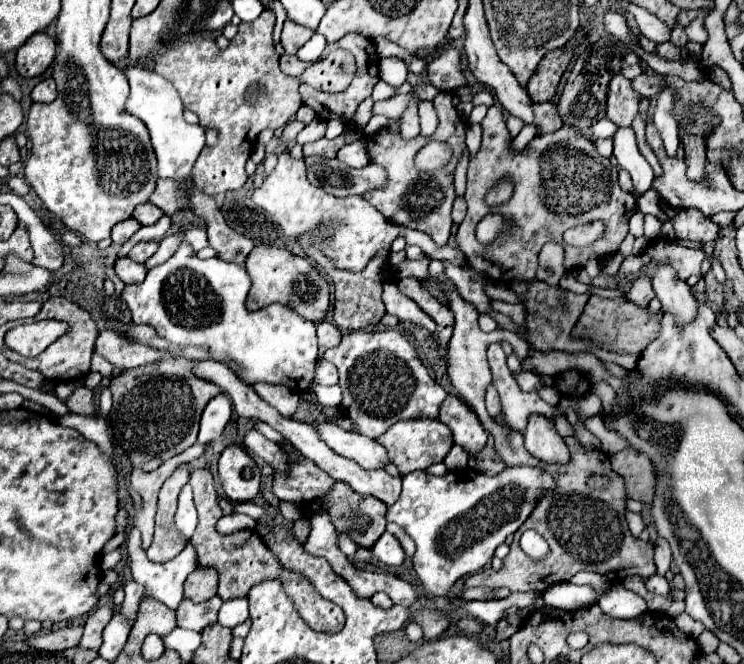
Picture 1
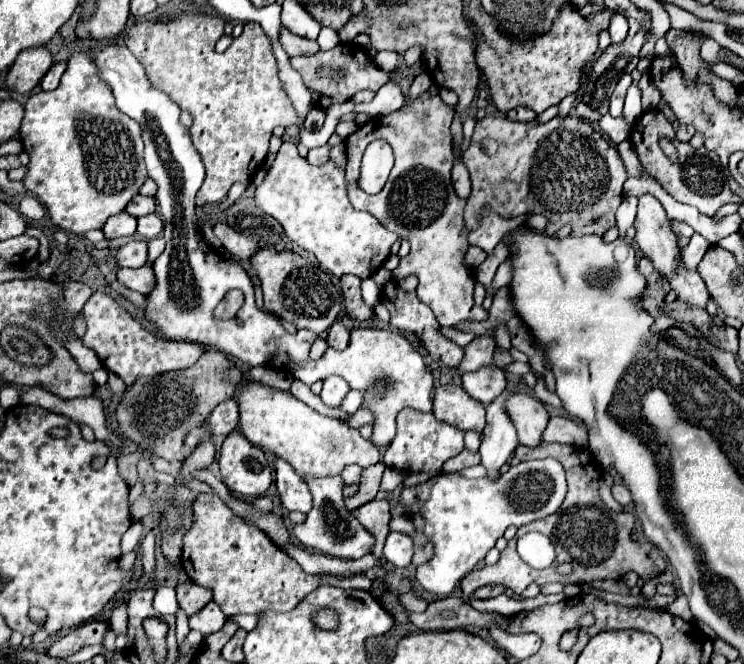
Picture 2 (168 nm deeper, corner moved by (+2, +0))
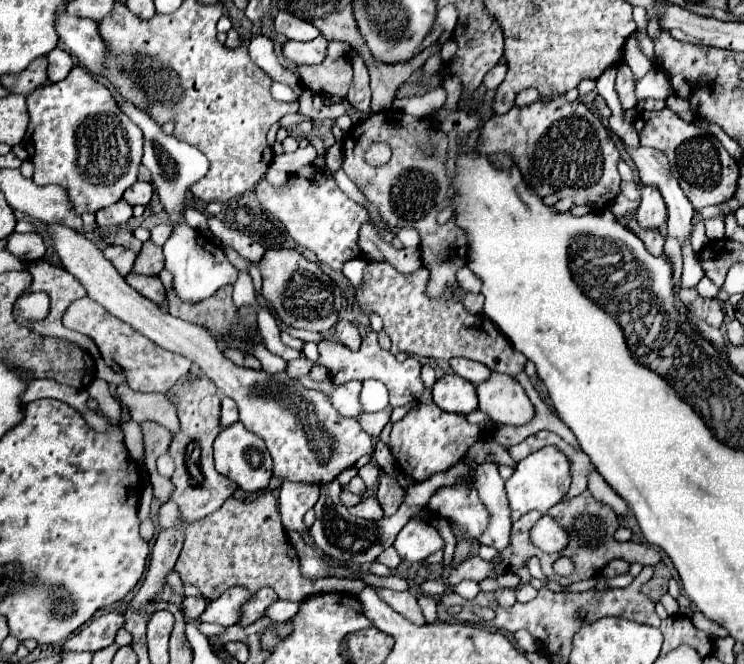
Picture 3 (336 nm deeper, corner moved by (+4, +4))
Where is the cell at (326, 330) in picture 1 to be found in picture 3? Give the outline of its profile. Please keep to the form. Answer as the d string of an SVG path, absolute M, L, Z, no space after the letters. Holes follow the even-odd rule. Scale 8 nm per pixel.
M342 320L336 324L336 336L344 346L348 346L352 350L358 350L362 344L362 336L360 336L358 328L348 320Z

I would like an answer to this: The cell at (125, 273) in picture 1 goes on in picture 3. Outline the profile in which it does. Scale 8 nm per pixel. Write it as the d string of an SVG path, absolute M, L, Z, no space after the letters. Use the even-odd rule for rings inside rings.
M126 276L126 282L130 282L142 296L152 300L154 304L164 304L166 302L166 290L164 284L160 282L158 276Z

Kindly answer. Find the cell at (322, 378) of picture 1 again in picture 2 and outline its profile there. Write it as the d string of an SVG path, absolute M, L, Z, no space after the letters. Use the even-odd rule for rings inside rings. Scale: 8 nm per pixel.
M328 376L328 378L324 378L324 388L322 388L320 398L326 406L336 408L342 402L342 398L348 394L348 390L350 388L348 388L346 380L342 380L340 376Z

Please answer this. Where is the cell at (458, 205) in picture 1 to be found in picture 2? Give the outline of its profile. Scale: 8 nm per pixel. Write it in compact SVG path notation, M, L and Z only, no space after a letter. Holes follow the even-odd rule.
M456 160L454 168L452 168L452 184L456 190L456 196L466 200L470 196L470 178L468 178L468 170L464 170L464 164L460 160Z

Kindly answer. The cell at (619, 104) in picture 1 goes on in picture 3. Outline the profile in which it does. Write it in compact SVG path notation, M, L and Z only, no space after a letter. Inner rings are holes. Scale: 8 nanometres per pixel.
M620 64L618 66L618 76L616 76L616 92L618 92L618 96L622 100L622 106L626 110L634 108L638 104L634 88L636 88L636 78L634 78L632 70L626 64Z

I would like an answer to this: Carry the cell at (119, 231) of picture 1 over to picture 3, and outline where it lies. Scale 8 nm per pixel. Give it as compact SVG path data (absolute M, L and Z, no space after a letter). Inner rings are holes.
M124 198L96 212L96 222L98 222L98 226L102 226L102 228L122 226L122 224L126 224L130 218L132 218L132 206L130 206Z

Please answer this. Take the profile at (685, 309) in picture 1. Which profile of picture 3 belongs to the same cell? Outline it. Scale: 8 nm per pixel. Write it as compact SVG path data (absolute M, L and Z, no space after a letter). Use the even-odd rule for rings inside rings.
M642 186L642 204L636 212L638 224L644 228L660 228L666 222L666 204L658 188Z

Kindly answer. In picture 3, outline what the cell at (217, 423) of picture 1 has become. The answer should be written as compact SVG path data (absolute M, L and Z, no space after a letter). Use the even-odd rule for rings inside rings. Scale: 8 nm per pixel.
M222 398L222 418L220 418L220 426L226 428L226 426L230 426L234 422L238 422L238 408L236 408L236 404L230 398Z

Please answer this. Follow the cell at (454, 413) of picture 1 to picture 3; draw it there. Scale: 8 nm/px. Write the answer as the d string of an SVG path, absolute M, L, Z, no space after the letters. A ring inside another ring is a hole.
M444 374L442 378L438 378L432 388L432 396L444 412L466 416L478 408L476 386L456 374Z

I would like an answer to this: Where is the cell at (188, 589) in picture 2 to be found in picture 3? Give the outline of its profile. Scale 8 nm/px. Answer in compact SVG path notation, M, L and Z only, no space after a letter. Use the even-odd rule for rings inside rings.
M184 598L184 602L182 602L182 610L184 610L184 616L188 620L200 618L204 608L206 608L206 600L204 598Z

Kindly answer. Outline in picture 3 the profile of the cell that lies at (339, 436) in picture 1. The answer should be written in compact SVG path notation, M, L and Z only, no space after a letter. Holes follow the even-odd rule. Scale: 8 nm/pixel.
M46 224L46 232L52 236L54 252L60 256L62 266L82 282L92 300L102 304L120 320L128 322L158 346L192 360L194 368L208 376L220 394L232 398L238 404L242 424L250 432L256 432L272 454L274 478L306 484L328 484L336 480L342 470L354 466L364 454L374 452L372 438L356 420L340 416L324 392L304 388L286 372L268 374L264 370L236 366L222 354L218 342L206 328L174 318L138 294L102 256L102 250L80 232L74 232L62 224ZM266 390L272 390L272 394L266 394Z

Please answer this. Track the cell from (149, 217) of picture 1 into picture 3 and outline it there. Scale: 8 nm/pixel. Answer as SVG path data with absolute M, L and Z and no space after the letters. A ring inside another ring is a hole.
M136 182L134 186L130 186L126 192L124 192L124 200L130 202L132 206L136 204L148 204L152 198L152 184L150 182Z

